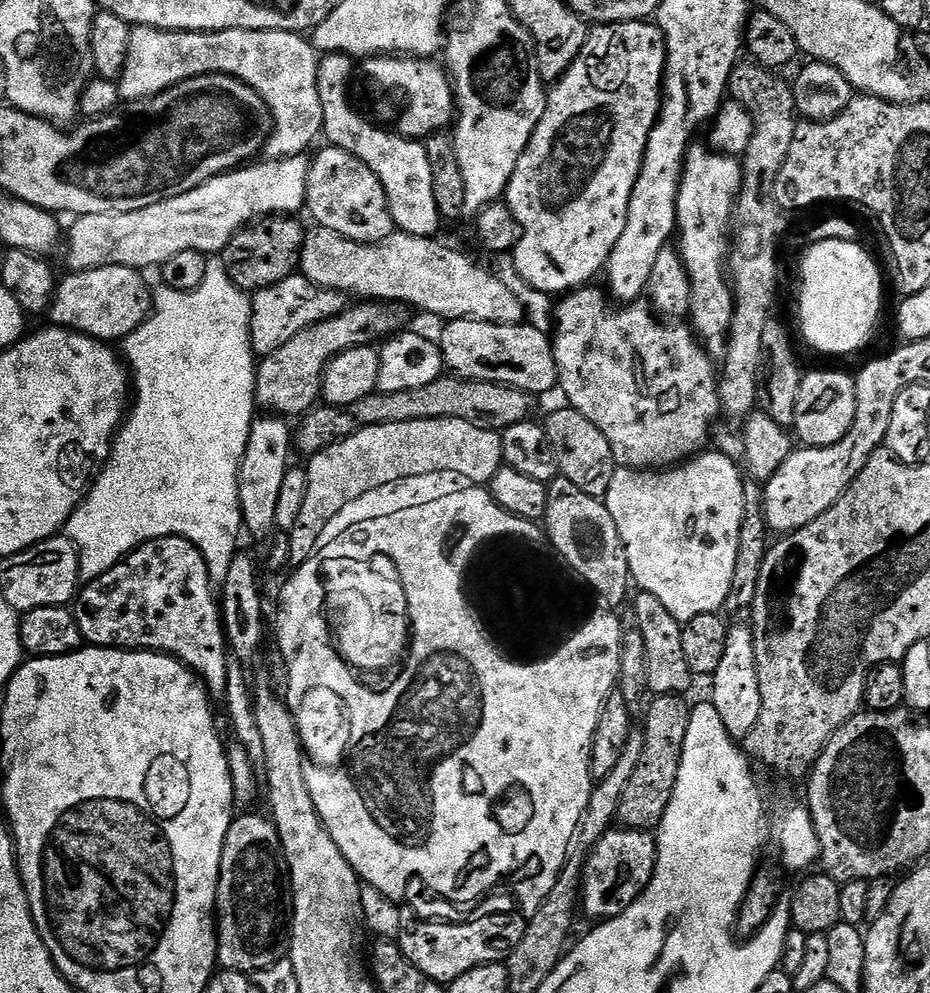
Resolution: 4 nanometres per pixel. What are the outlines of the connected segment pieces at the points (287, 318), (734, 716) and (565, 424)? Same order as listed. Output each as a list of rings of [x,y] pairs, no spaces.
[[[299,274],[287,276],[282,282],[264,288],[251,297],[252,314],[248,322],[247,338],[251,349],[257,357],[268,356],[278,346],[284,346],[302,330],[311,324],[336,316],[344,311],[346,297],[342,292],[330,292],[326,288],[318,288]]]
[[[747,623],[732,624],[726,638],[726,650],[722,650],[722,660],[718,662],[718,670],[710,677],[712,696],[710,703],[718,710],[718,718],[722,718],[722,726],[726,726],[729,736],[740,742],[748,731],[758,722],[758,714],[762,708],[758,672],[754,658],[754,640],[751,627]]]
[[[567,406],[550,413],[542,427],[557,473],[563,479],[574,482],[578,490],[586,490],[586,494],[597,498],[603,497],[614,471],[610,442],[606,442],[606,436],[588,418],[578,414],[578,410]]]

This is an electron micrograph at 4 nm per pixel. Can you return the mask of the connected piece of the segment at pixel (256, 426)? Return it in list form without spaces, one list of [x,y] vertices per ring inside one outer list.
[[[264,414],[264,417],[262,417],[261,415],[259,418],[253,420],[252,428],[249,430],[249,438],[246,442],[245,452],[243,456],[240,457],[238,461],[238,467],[235,469],[234,472],[234,482],[238,486],[238,498],[240,499],[240,513],[242,514],[242,518],[244,519],[243,527],[247,529],[247,531],[249,528],[249,530],[252,531],[253,534],[256,536],[264,536],[267,534],[268,531],[273,531],[276,522],[276,503],[278,502],[280,491],[282,490],[283,478],[288,473],[290,467],[288,455],[293,455],[294,452],[294,432],[291,427],[288,429],[288,424],[289,421],[287,419],[281,418],[275,414]]]

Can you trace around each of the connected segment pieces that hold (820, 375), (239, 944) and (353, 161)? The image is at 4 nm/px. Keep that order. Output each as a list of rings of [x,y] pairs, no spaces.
[[[812,372],[796,389],[796,405],[791,427],[801,445],[810,448],[834,446],[850,430],[856,413],[856,381],[844,372]]]
[[[237,815],[226,834],[216,891],[216,959],[221,969],[255,974],[285,959],[290,948],[290,881],[276,825],[267,815]]]
[[[324,146],[307,165],[306,212],[319,227],[359,244],[377,244],[394,232],[382,182],[356,156],[340,148]]]

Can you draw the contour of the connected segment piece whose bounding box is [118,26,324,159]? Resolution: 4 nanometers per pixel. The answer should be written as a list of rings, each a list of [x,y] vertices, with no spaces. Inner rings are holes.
[[[139,26],[131,29],[128,38],[128,50],[125,54],[124,68],[118,77],[118,87],[121,97],[125,101],[130,100],[147,100],[157,96],[159,92],[172,88],[178,82],[189,80],[195,76],[209,76],[212,72],[221,72],[224,76],[232,76],[242,81],[246,85],[255,90],[256,93],[264,100],[264,105],[269,111],[269,117],[272,123],[270,135],[265,141],[264,154],[267,159],[288,159],[292,156],[298,156],[306,152],[306,148],[318,137],[321,137],[324,127],[324,119],[322,118],[321,99],[318,98],[317,92],[317,66],[319,64],[319,53],[303,35],[295,32],[280,31],[250,31],[250,30],[226,30],[222,32],[164,32],[160,28],[142,28]]]

